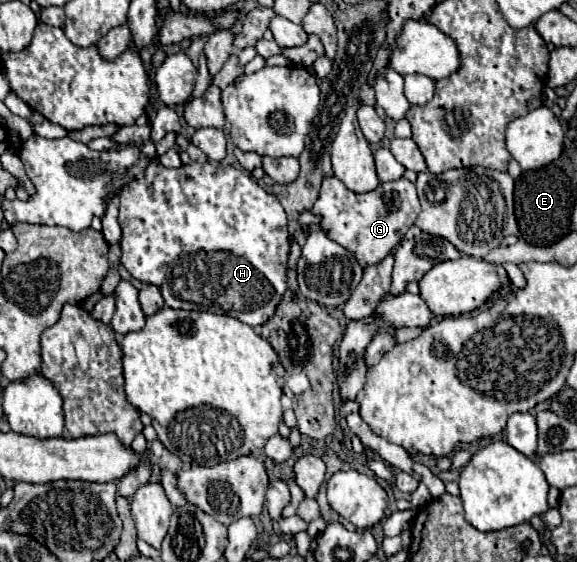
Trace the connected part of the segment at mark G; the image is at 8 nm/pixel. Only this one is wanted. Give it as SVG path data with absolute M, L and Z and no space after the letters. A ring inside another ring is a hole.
M331 175L323 177L319 199L309 211L321 217L321 231L331 237L331 241L351 249L351 253L359 257L359 265L367 269L381 263L415 223L419 213L419 199L415 185L403 177L399 181L379 183L377 189L367 193L353 193L337 177Z

